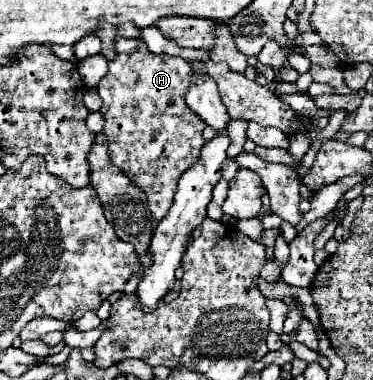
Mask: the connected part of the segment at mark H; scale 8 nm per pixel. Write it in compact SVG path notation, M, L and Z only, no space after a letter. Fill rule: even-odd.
M115 40L117 58L109 62L109 72L97 84L103 100L105 136L109 140L111 162L147 194L153 224L173 206L177 178L195 162L203 146L203 124L185 104L185 90L191 84L191 64L179 56L153 54L143 40Z

